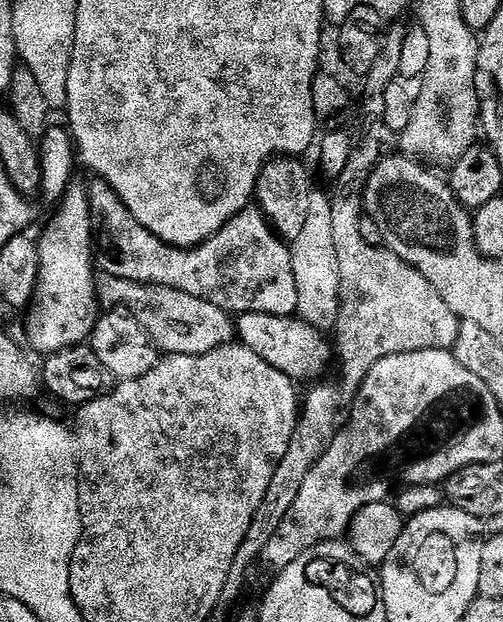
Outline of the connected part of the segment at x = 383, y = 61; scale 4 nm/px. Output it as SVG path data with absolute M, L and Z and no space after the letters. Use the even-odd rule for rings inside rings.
M403 27L386 32L382 54L378 54L374 66L366 74L365 80L368 81L364 84L364 117L360 120L360 137L355 137L350 162L346 162L346 170L342 170L335 181L336 189L330 192L333 206L331 221L334 222L334 243L338 250L340 271L340 309L334 329L334 356L339 364L341 360L340 377L315 383L309 387L312 389L308 397L305 400L303 397L290 446L286 446L286 454L282 462L278 462L274 478L270 478L266 498L262 498L262 506L258 506L254 522L250 522L250 530L246 530L246 538L242 538L242 544L238 546L228 580L224 583L222 600L225 605L235 602L248 567L255 560L261 559L266 542L270 542L274 530L278 530L278 522L282 522L290 506L294 506L294 498L298 498L298 490L302 490L306 474L314 470L321 454L330 447L345 423L346 413L356 401L358 390L366 374L370 374L374 362L390 358L390 354L406 354L431 348L452 350L456 346L462 321L454 314L454 310L450 310L450 306L446 306L446 302L442 302L438 290L434 290L434 286L430 286L430 282L426 282L426 278L422 278L414 266L402 262L402 258L389 252L387 247L367 245L359 229L365 211L364 191L368 179L384 159L384 147L388 139L394 136L386 126L386 90L390 82L394 82L400 75L404 33Z

